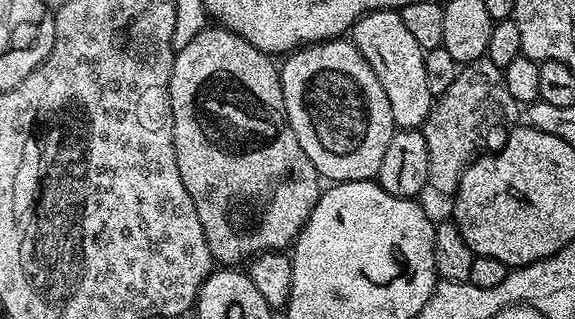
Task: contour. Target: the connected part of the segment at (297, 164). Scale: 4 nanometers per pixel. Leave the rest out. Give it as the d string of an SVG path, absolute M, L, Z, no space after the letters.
M206 25L190 41L190 45L176 51L176 60L170 73L170 109L172 110L172 132L174 133L174 153L178 161L178 173L182 177L182 185L186 185L186 193L194 201L194 209L198 209L198 221L202 221L202 231L206 233L206 241L210 245L210 253L217 264L240 263L251 260L254 255L263 251L284 251L291 248L306 225L314 205L320 199L322 190L321 175L314 169L310 157L302 153L302 145L298 145L298 137L294 137L294 129L288 120L282 97L282 81L277 60L260 51L250 41L238 37L238 33L228 31L219 25Z

